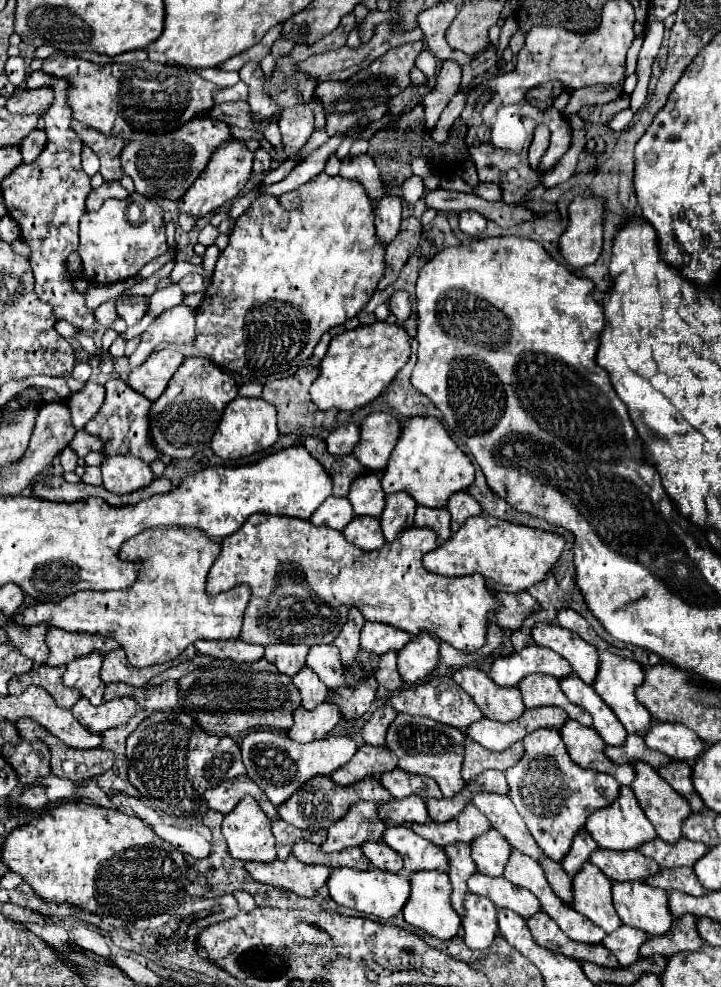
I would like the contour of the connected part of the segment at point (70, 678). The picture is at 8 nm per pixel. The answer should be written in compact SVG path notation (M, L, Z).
M89 654L87 658L75 658L75 662L67 664L67 670L63 674L63 684L71 688L79 688L85 698L93 706L99 706L103 702L103 680L99 678L103 654Z

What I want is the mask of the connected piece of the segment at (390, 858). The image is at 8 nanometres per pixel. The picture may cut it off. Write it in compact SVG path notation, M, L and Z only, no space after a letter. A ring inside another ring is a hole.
M365 842L361 850L375 868L387 872L399 872L403 868L403 858L399 858L399 854L395 854L395 850L391 850L385 842Z

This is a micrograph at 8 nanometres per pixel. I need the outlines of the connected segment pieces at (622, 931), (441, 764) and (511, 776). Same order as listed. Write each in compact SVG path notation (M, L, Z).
M619 926L619 930L603 938L603 946L609 948L621 966L629 966L639 958L639 948L647 940L647 934L635 930L635 926Z
M397 714L397 718L391 722L391 728L387 728L387 746L397 754L399 758L397 766L411 774L433 778L439 784L445 798L455 796L465 786L461 778L463 740L465 740L465 734L461 730L443 726L441 722L435 722L423 716Z
M535 730L523 738L523 758L505 772L509 782L509 798L525 820L539 848L555 862L561 862L569 852L575 834L583 828L587 816L611 804L619 794L619 782L607 772L581 768L575 764L561 740L559 730Z

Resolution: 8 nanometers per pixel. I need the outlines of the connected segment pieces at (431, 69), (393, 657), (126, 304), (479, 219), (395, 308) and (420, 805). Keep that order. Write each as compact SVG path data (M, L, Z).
M425 50L425 52L419 54L419 58L417 58L417 68L423 70L429 78L435 76L435 74L437 74L437 60L435 60L435 56L433 56L429 50Z
M383 654L375 672L375 680L379 684L377 698L385 698L389 692L395 692L403 686L403 680L397 672L397 654Z
M121 296L115 300L115 308L127 326L135 326L149 308L149 296Z
M465 210L463 214L459 214L459 228L469 236L475 236L475 238L481 236L485 226L487 226L487 220L475 210Z
M397 290L389 300L389 310L399 322L405 322L413 314L413 304L409 300L409 294L405 290Z
M411 794L411 798L403 798L403 800L391 800L391 802L383 802L383 806L379 806L379 818L387 824L387 826L397 826L397 824L409 824L409 822L427 822L429 814L425 808L425 802Z

